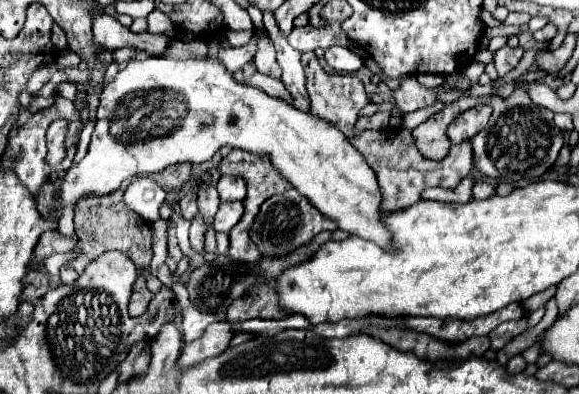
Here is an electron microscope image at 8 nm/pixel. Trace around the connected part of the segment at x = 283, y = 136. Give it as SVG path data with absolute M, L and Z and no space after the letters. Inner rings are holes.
M146 58L132 60L120 70L100 94L98 122L88 154L68 170L58 198L60 208L78 202L86 194L110 194L124 180L154 174L178 162L208 162L222 146L270 154L276 170L280 170L280 174L284 174L284 178L300 194L304 194L312 206L316 206L324 216L336 220L340 230L390 248L388 230L382 224L384 212L380 210L380 188L376 186L376 174L372 174L372 168L364 162L364 158L352 150L352 144L344 138L344 134L340 134L336 126L300 112L280 98L272 98L248 84L238 84L218 60L210 58Z

